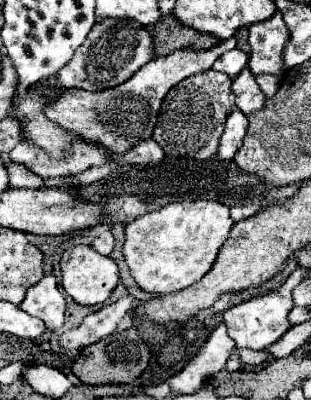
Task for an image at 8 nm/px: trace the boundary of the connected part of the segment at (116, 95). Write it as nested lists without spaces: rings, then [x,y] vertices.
[[[233,36],[223,41],[223,45],[215,45],[213,49],[203,51],[203,53],[185,49],[185,51],[175,51],[167,57],[155,57],[153,61],[143,65],[129,81],[125,81],[123,85],[117,85],[115,89],[107,89],[99,93],[91,93],[83,89],[79,91],[63,89],[59,99],[49,101],[45,113],[51,121],[61,125],[63,129],[75,131],[89,141],[99,141],[105,149],[111,149],[111,153],[121,155],[127,149],[131,149],[135,141],[141,141],[153,135],[161,101],[173,85],[187,79],[189,75],[207,71],[213,65],[215,57],[223,55],[225,51],[231,51],[236,48],[236,45],[237,39]]]

